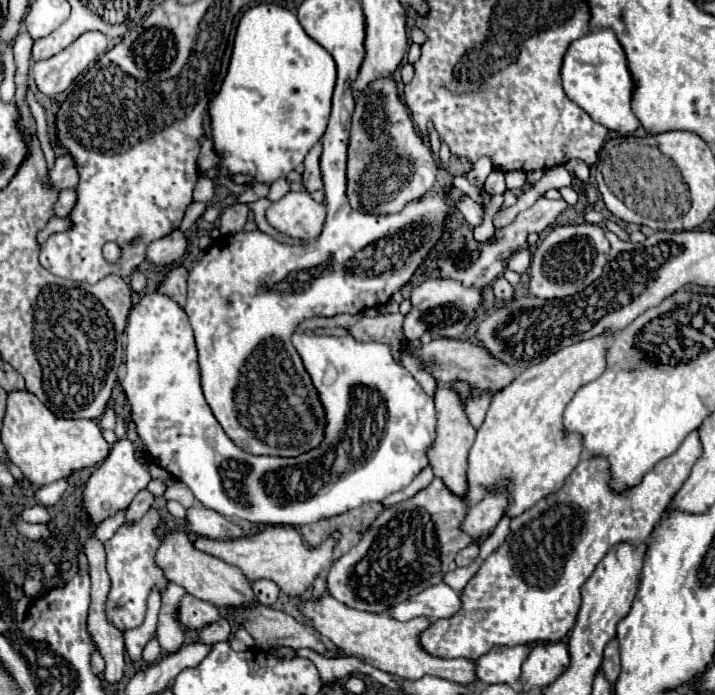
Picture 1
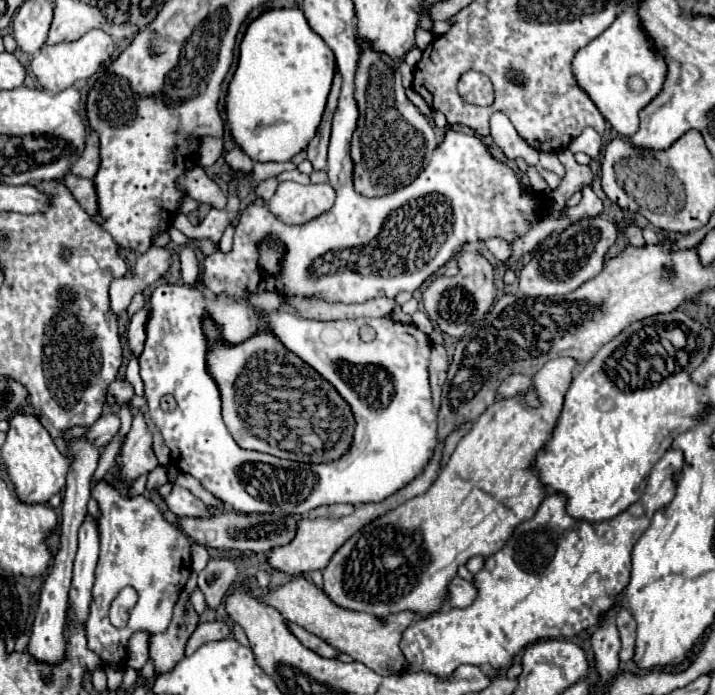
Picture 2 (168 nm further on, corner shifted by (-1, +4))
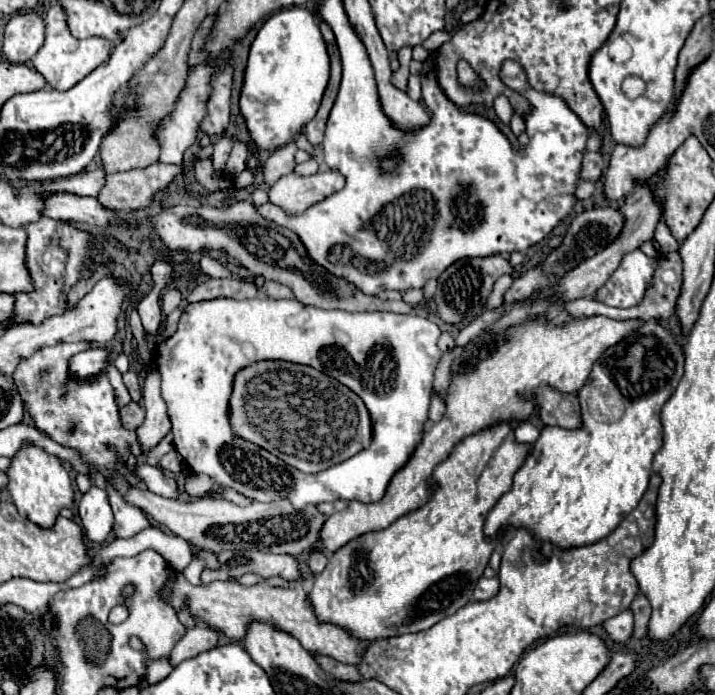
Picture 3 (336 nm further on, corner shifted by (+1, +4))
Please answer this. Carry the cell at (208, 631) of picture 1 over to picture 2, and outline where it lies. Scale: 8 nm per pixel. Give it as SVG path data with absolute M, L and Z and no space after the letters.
M206 621L206 623L200 623L196 627L196 631L190 635L188 639L188 645L186 645L186 655L192 655L198 647L202 647L204 643L210 643L210 641L220 641L220 639L226 639L230 635L230 627L224 623L224 621Z

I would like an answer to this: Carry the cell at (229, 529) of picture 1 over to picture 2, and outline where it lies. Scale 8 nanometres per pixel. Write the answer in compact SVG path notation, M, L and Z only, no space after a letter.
M176 485L172 487L172 493L166 497L166 505L178 517L200 517L200 519L206 519L206 517L212 515L208 505L204 505L188 489L182 489L182 487L176 487Z

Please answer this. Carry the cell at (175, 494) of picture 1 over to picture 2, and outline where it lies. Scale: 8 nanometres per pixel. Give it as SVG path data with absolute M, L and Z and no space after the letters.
M180 473L178 477L176 477L176 481L174 481L178 487L184 487L184 489L188 489L192 495L196 495L198 499L202 499L208 507L218 507L218 509L222 509L224 505L220 503L220 501L216 501L216 497L212 497L192 475L186 475L186 473Z

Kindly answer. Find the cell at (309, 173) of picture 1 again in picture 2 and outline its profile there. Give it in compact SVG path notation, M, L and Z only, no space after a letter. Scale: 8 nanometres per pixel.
M336 73L334 83L332 83L332 91L328 95L328 103L326 103L326 111L324 111L322 123L318 127L318 133L306 147L308 161L312 163L314 171L326 169L326 151L328 151L328 139L330 139L330 123L332 123L332 115L334 115L334 109L336 109L336 103L338 103L338 93L340 93L340 75Z

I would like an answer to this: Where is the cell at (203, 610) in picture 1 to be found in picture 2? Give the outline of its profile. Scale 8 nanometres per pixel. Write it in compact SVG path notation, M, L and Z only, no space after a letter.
M216 557L210 559L208 565L198 573L198 587L206 597L206 605L216 611L222 603L230 585L238 579L238 571L232 559Z

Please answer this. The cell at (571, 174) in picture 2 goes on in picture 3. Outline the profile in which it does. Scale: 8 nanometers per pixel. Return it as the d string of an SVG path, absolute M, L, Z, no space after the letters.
M586 151L584 153L584 161L582 161L582 173L580 177L586 181L598 181L602 175L602 153L600 151Z

